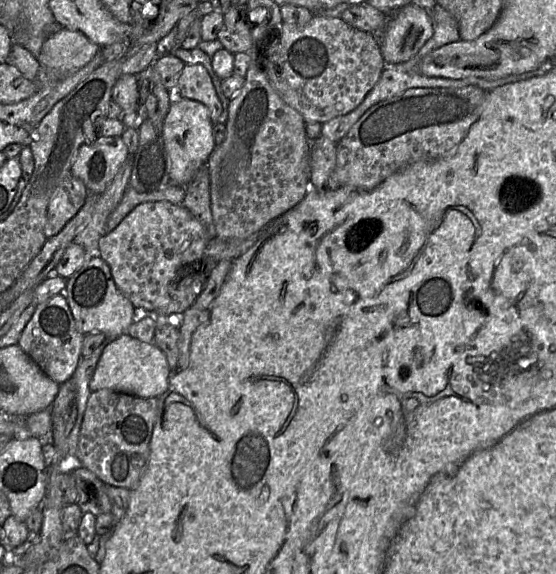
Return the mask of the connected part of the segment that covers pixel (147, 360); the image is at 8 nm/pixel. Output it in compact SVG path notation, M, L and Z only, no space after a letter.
M124 334L103 349L89 388L91 392L109 389L140 398L161 397L168 390L171 373L166 355L154 342L141 342Z

